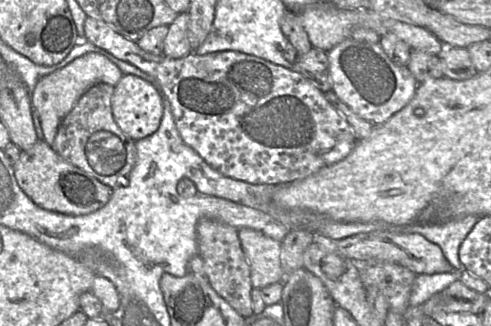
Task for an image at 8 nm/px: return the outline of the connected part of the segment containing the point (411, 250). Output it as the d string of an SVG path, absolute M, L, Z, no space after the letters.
M388 228L387 231L357 234L339 240L334 240L321 234L314 233L314 241L319 242L327 250L336 250L336 253L350 260L395 263L406 267L416 275L455 271L445 258L441 248L418 233L393 233L389 232Z

